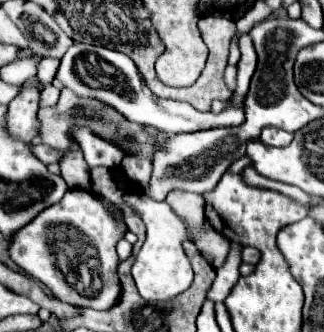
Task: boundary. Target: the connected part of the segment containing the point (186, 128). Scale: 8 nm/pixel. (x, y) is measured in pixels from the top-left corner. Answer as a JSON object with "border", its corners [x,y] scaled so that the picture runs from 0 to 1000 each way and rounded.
{"border":[[[769,102],[744,108],[738,145],[744,145],[744,181],[738,181],[738,223],[731,223],[731,271],[713,289],[719,319],[676,337],[676,343],[614,337],[614,331],[590,325],[590,313],[540,307],[540,301],[497,301],[497,295],[472,289],[472,277],[448,259],[417,187],[398,169],[386,169],[361,151],[336,151],[324,139],[231,127],[201,157],[201,169],[188,175],[188,199],[182,199],[182,217],[170,235],[188,241],[231,283],[244,283],[256,295],[299,295],[299,301],[349,319],[392,361],[472,380],[485,392],[515,398],[522,410],[559,404],[559,398],[608,398],[608,392],[645,392],[645,386],[731,380],[731,373],[756,367],[756,337],[747,316],[756,283],[769,271],[769,241],[775,241],[775,229],[787,217],[787,193],[793,193],[793,163],[787,163],[781,120]]]}

